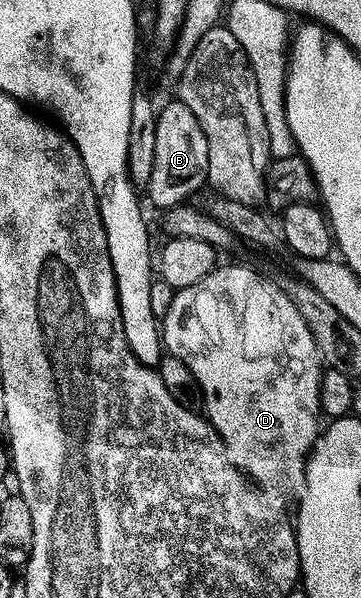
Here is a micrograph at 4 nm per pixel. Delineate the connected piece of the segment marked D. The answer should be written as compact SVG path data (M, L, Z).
M220 264L193 287L185 287L176 292L169 311L161 318L161 340L166 352L185 363L185 367L192 372L202 396L207 400L206 405L208 399L211 400L205 410L205 416L211 422L215 432L219 434L220 439L223 440L223 448L227 450L227 458L241 472L247 474L256 485L266 487L268 490L282 490L282 485L302 486L303 471L307 468L307 458L321 432L319 384L325 372L325 365L319 356L319 348L313 335L309 335L309 327L305 327L305 319L301 319L301 311L297 311L297 307L293 307L289 295L284 293L278 284L274 285L269 278L262 277L257 270L250 269L247 265Z

